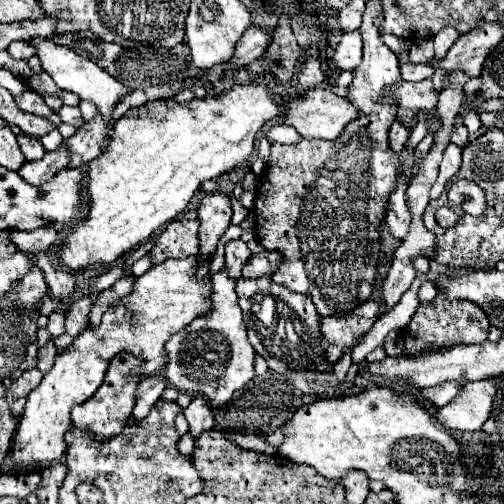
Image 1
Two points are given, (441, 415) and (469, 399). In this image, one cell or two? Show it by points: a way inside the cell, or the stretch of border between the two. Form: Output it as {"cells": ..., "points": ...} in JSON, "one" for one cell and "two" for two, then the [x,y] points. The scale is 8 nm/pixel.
{"cells":"one","points":[[455,413]]}

